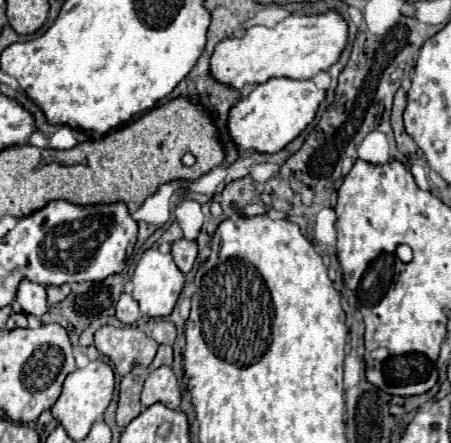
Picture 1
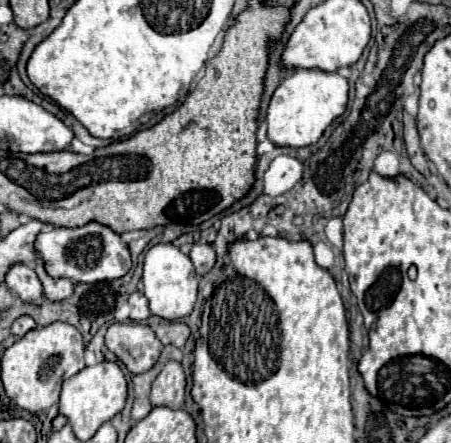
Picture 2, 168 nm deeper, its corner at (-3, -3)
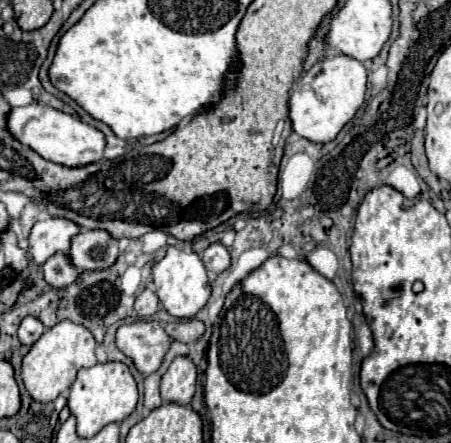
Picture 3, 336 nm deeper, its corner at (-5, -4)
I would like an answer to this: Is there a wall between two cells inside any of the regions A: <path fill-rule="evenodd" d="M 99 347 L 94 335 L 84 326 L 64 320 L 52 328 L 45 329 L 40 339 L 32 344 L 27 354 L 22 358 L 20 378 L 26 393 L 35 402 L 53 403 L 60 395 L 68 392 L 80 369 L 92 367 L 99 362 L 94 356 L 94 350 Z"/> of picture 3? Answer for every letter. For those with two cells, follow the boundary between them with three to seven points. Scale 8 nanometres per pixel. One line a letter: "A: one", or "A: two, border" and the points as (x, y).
A: one

